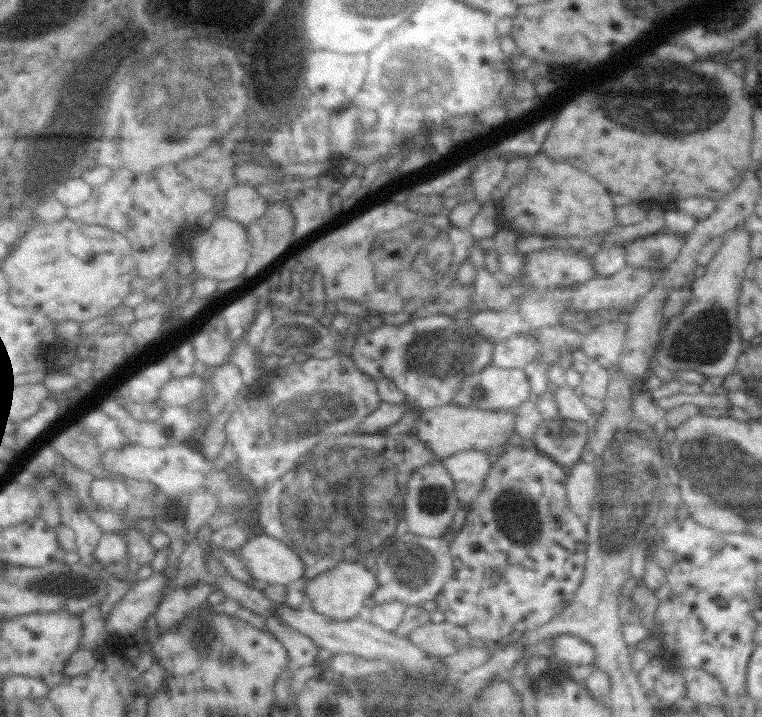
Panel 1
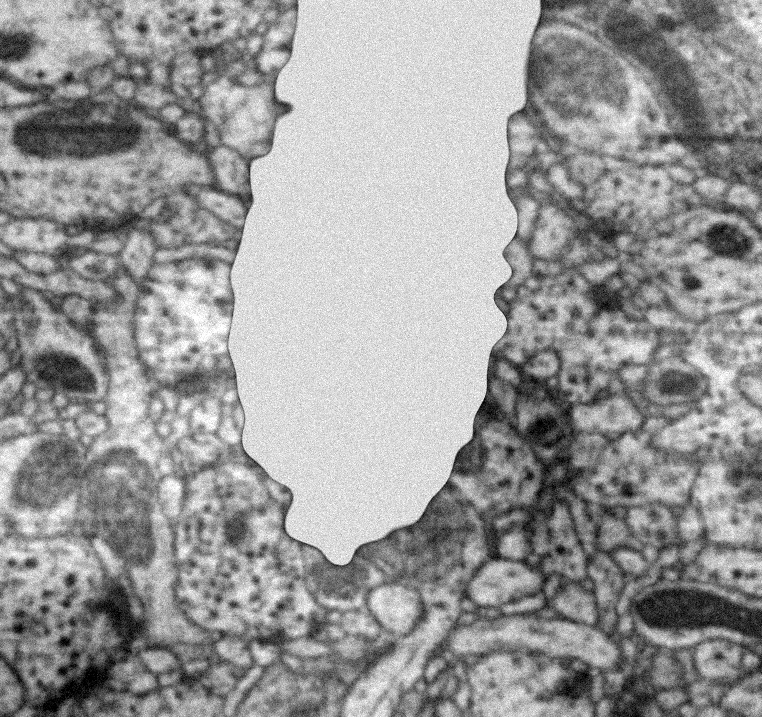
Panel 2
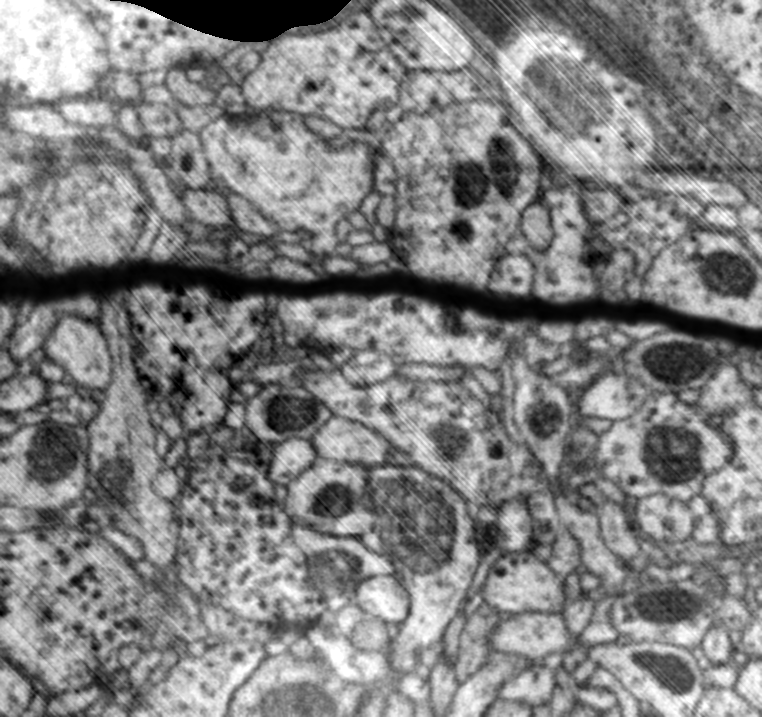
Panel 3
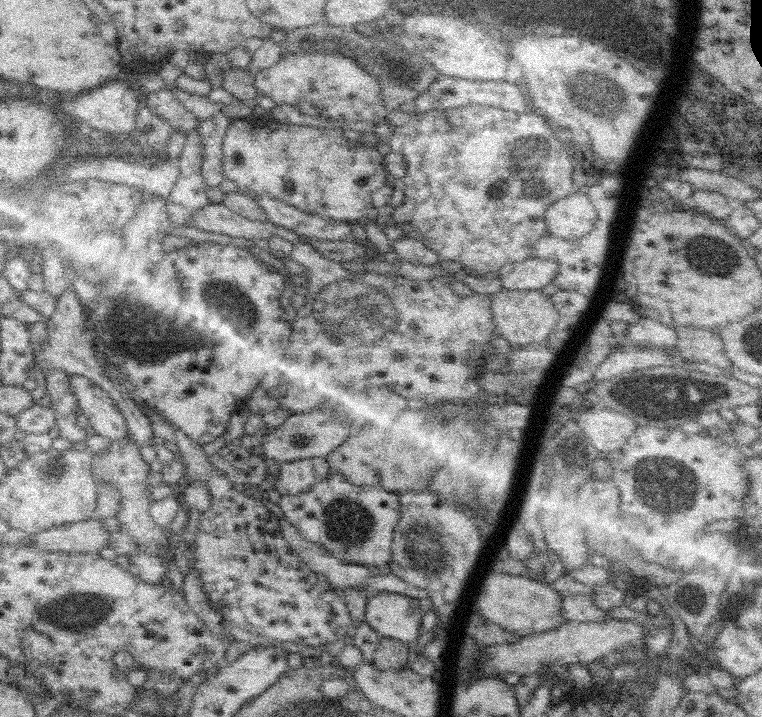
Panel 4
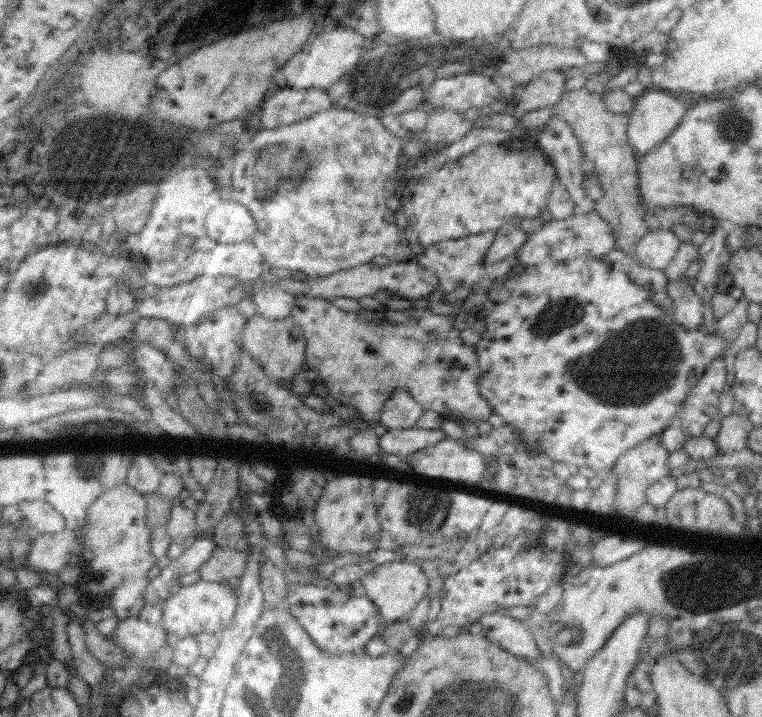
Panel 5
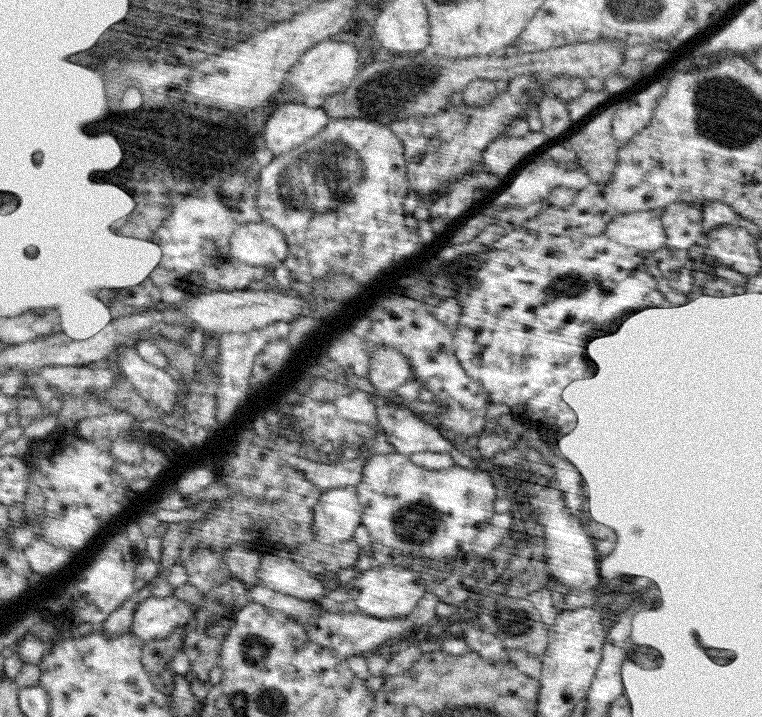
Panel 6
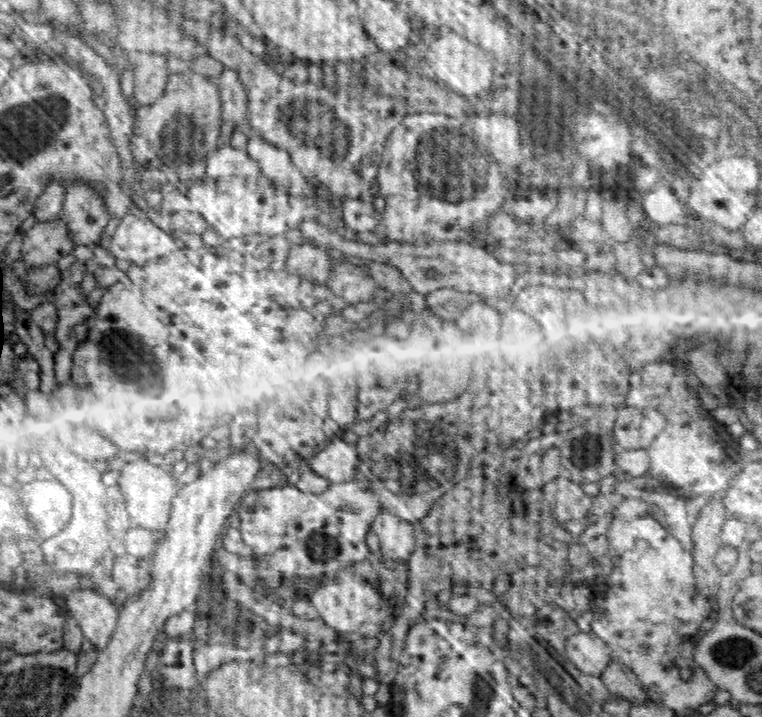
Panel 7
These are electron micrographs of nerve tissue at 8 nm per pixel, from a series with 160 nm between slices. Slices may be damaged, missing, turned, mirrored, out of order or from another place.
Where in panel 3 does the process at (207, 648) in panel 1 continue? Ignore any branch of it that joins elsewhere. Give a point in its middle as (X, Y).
(534, 686)

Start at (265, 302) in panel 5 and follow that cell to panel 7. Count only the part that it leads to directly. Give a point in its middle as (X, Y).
(480, 327)

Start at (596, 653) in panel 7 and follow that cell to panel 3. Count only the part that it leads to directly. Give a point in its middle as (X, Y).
(516, 585)

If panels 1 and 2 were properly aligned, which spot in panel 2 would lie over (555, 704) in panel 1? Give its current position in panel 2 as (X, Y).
(204, 707)

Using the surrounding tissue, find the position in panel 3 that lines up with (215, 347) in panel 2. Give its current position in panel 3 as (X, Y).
(216, 321)

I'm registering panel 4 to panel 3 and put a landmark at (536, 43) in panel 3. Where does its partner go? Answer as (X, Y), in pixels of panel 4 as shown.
(575, 46)

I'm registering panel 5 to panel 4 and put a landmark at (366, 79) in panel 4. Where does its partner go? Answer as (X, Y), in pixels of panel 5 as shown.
(411, 82)

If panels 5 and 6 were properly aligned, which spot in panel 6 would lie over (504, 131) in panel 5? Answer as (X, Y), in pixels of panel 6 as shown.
(515, 133)

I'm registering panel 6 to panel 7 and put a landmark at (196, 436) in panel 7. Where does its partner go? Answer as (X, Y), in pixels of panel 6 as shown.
(544, 424)

